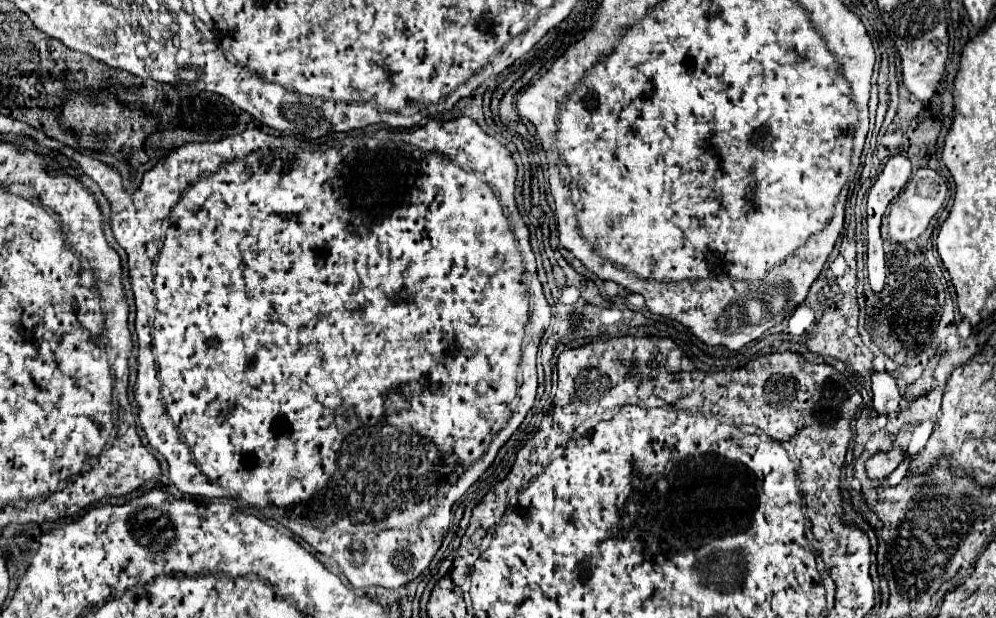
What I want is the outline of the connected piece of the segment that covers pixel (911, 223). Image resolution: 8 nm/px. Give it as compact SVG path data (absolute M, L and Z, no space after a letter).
M918 169L912 173L910 181L902 189L902 193L896 197L896 201L890 207L888 215L888 233L896 243L908 243L912 239L918 239L930 225L932 217L942 209L944 199L948 194L948 186L942 177L934 169Z

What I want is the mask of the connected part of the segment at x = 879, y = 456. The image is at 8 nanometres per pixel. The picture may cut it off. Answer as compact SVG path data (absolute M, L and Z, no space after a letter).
M894 447L890 451L884 451L884 453L876 453L872 455L868 461L866 461L866 473L870 479L884 479L888 477L902 461L904 457L904 451Z

